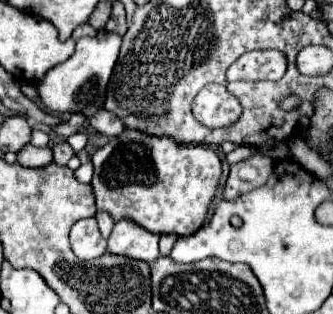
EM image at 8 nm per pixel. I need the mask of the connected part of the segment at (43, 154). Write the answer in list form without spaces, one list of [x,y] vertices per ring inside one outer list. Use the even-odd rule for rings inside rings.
[[[27,144],[19,154],[17,154],[17,162],[21,166],[27,166],[27,168],[41,168],[41,166],[47,166],[53,161],[53,151],[49,146],[35,147],[31,144]]]

